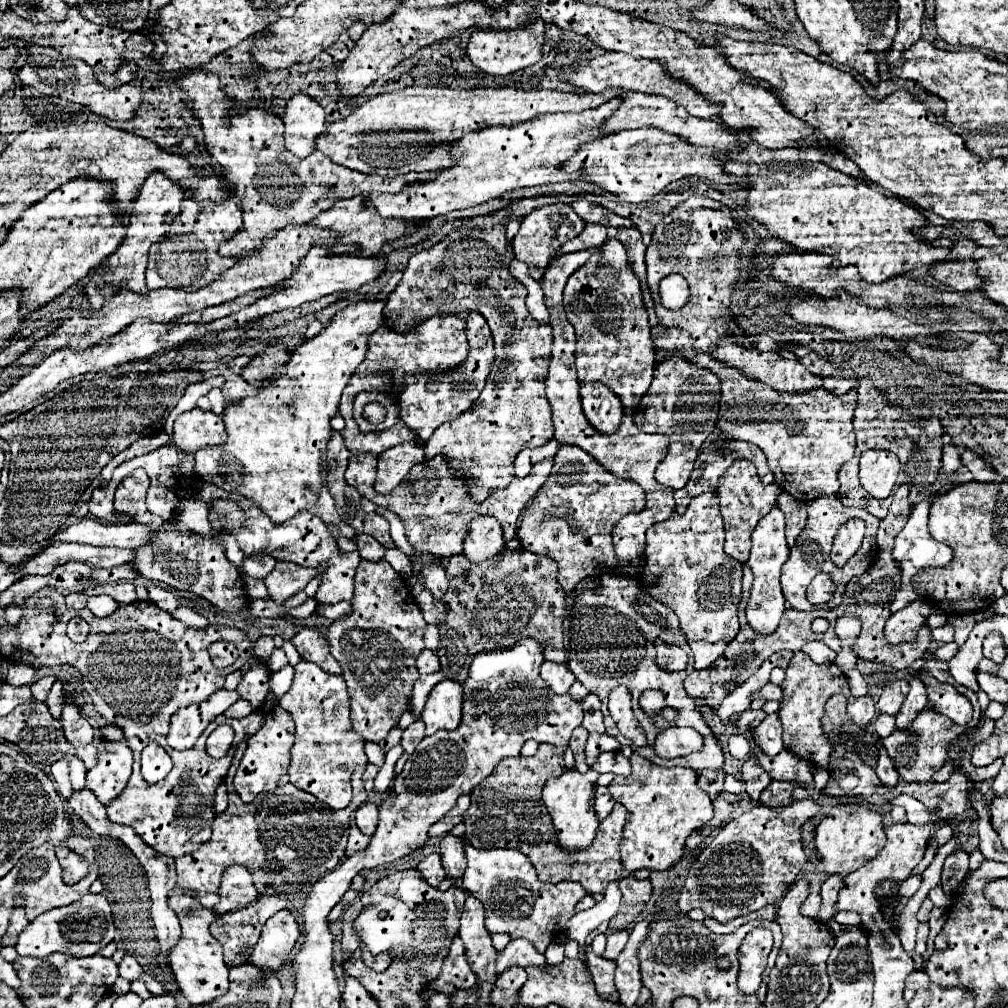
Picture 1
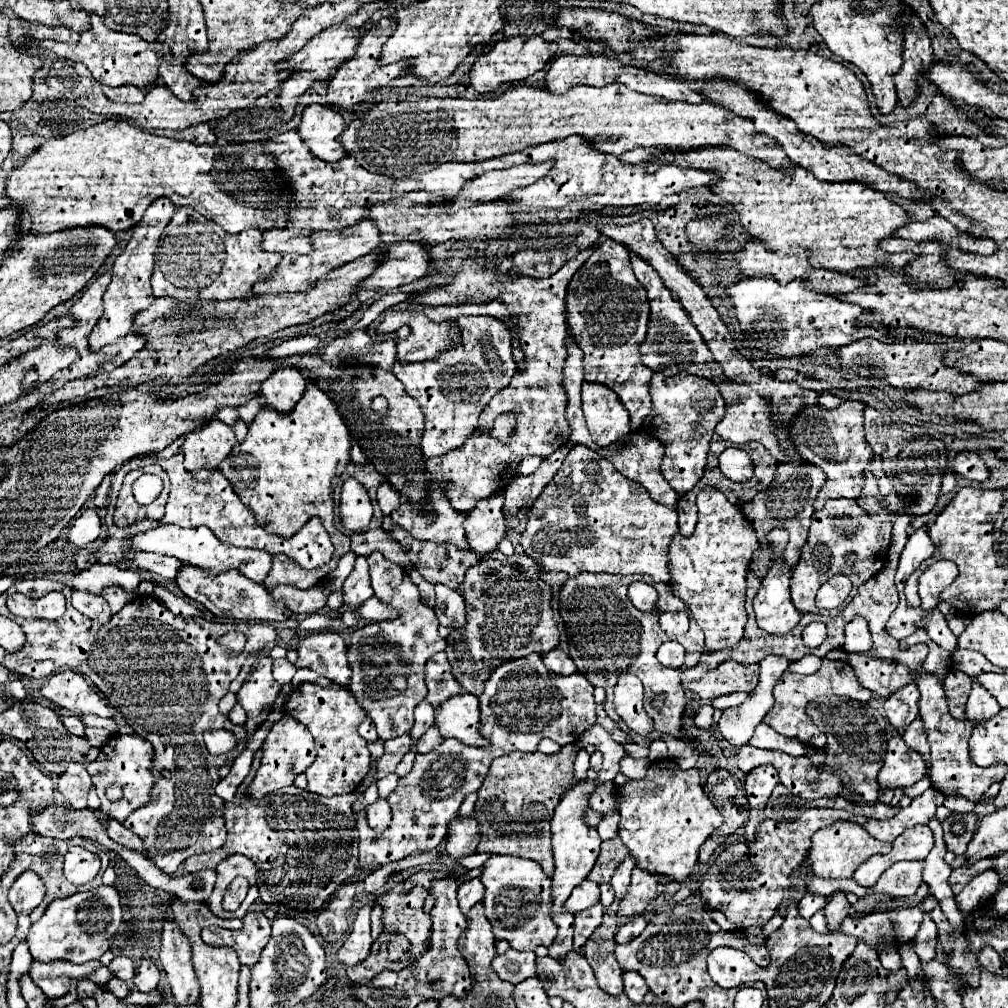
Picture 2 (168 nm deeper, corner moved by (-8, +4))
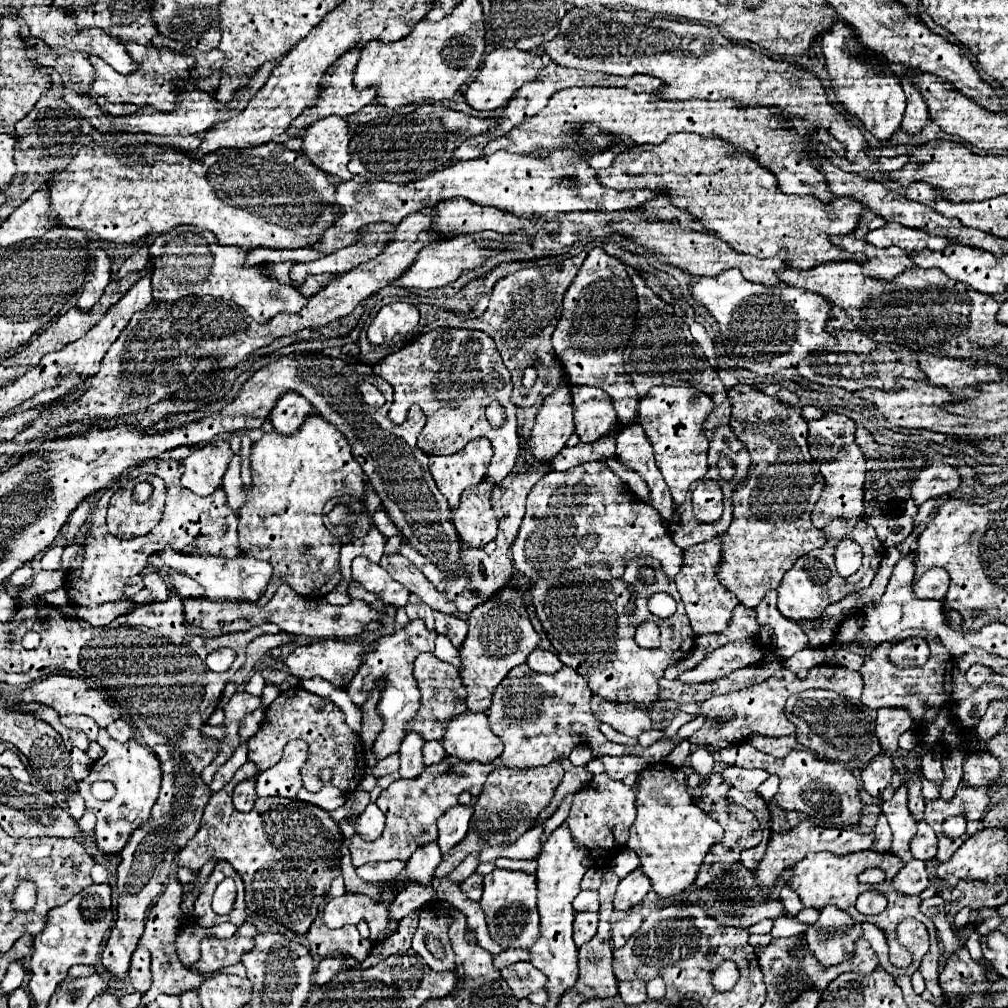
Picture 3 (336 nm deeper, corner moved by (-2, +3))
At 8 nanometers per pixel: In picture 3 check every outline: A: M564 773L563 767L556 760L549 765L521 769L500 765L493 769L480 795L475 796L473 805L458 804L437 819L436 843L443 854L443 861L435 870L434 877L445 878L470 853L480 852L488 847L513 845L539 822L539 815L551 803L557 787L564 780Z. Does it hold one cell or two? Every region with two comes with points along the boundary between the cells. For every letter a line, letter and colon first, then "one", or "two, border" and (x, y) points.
A: two, border (473, 805), (466, 834), (455, 846), (443, 854)

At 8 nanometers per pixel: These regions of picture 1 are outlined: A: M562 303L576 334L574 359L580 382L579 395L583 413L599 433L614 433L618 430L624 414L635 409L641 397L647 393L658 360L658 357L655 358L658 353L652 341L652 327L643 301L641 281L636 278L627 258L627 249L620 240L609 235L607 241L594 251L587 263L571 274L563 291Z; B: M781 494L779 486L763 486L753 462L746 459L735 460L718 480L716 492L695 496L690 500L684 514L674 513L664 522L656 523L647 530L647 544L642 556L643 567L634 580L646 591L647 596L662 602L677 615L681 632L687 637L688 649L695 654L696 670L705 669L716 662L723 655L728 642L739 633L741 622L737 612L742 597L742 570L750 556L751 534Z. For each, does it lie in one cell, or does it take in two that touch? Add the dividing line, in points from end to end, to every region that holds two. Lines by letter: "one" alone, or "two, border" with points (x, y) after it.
A: two, border (580, 384), (584, 382), (603, 383), (618, 397), (626, 412)
B: two, border (716, 492), (725, 536), (723, 549), (744, 564)

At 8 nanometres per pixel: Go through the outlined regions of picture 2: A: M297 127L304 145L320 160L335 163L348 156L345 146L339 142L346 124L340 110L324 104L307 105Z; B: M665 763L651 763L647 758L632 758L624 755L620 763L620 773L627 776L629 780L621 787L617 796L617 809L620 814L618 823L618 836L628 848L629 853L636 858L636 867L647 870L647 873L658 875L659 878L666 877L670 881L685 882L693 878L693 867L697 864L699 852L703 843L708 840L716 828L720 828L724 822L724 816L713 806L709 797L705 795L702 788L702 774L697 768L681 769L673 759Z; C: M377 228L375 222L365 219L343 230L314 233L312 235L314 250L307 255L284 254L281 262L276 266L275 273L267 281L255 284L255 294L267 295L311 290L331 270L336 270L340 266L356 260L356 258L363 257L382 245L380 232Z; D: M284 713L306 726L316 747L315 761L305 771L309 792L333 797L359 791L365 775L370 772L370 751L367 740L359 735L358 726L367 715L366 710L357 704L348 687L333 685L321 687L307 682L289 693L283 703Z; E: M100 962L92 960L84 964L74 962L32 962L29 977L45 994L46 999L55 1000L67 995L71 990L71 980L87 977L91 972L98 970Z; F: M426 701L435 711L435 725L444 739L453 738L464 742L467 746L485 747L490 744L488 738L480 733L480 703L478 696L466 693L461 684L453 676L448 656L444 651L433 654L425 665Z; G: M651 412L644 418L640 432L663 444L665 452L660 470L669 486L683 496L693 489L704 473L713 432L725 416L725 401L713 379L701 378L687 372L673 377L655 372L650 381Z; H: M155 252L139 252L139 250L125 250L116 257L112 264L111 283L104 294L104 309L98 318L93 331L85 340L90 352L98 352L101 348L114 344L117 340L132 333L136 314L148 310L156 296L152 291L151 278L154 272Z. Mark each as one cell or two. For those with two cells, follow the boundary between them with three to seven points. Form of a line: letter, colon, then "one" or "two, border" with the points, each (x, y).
A: one
B: two, border (651, 763), (644, 776), (638, 779), (629, 779)
C: one
D: one
E: one
F: two, border (465, 693), (449, 697), (436, 711)
G: one
H: one

